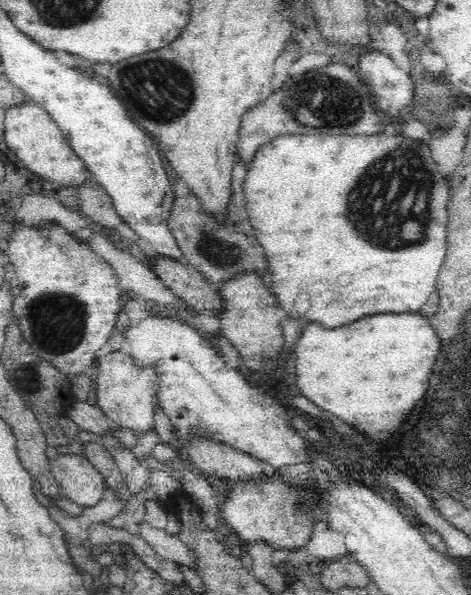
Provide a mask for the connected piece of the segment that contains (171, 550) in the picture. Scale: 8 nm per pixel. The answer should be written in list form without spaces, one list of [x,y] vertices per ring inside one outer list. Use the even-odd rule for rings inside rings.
[[[145,520],[138,525],[139,536],[148,542],[163,559],[175,562],[177,565],[187,566],[187,568],[195,566],[194,555],[190,554],[189,548],[181,543],[176,535],[167,534],[164,528],[161,530],[153,528]]]

